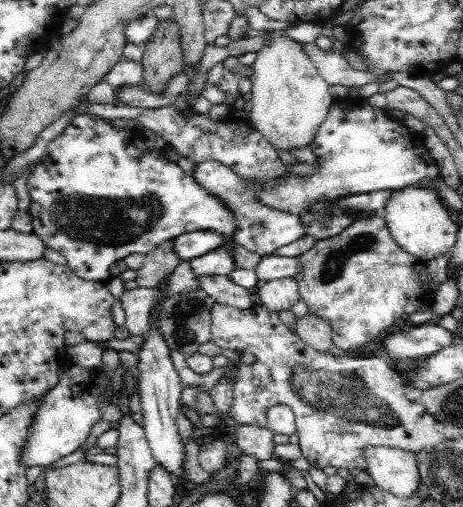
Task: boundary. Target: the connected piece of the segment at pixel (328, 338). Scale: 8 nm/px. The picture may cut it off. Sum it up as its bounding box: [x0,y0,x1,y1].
[294,313,333,352]

